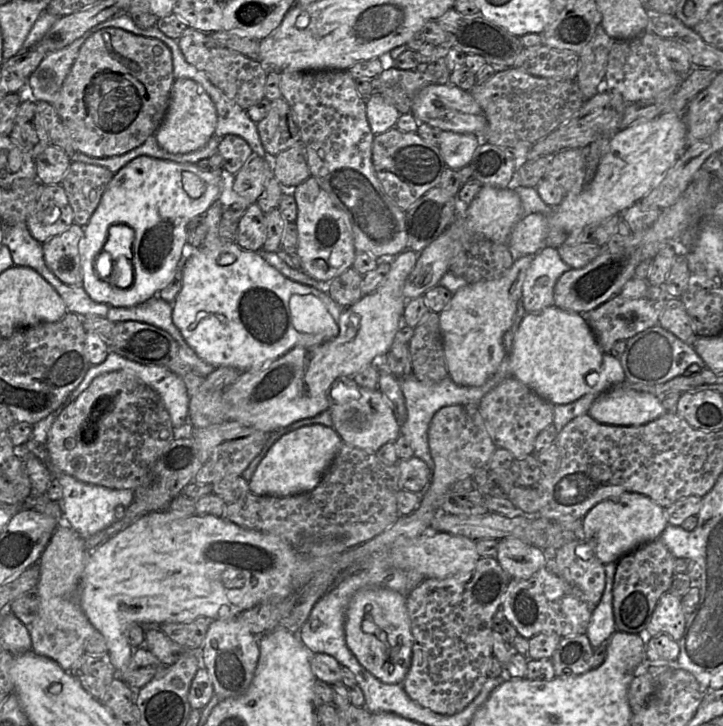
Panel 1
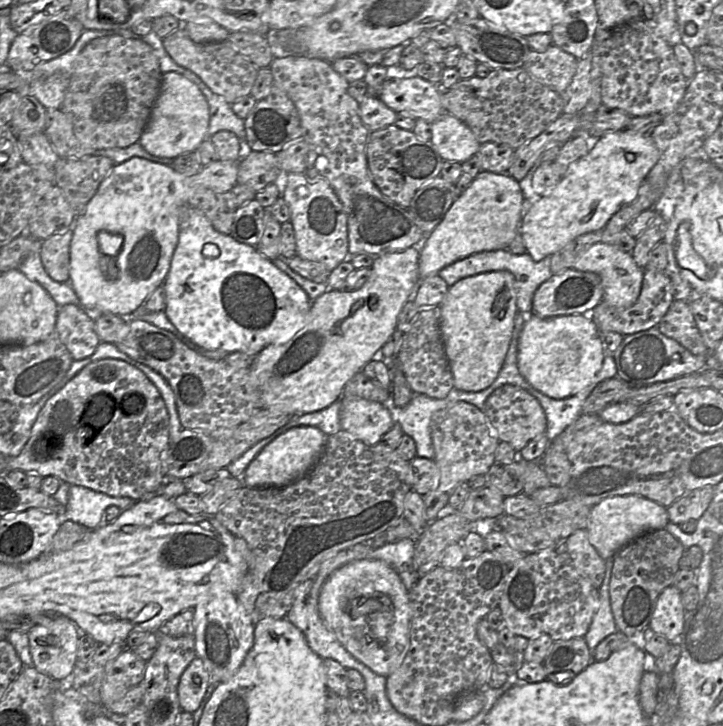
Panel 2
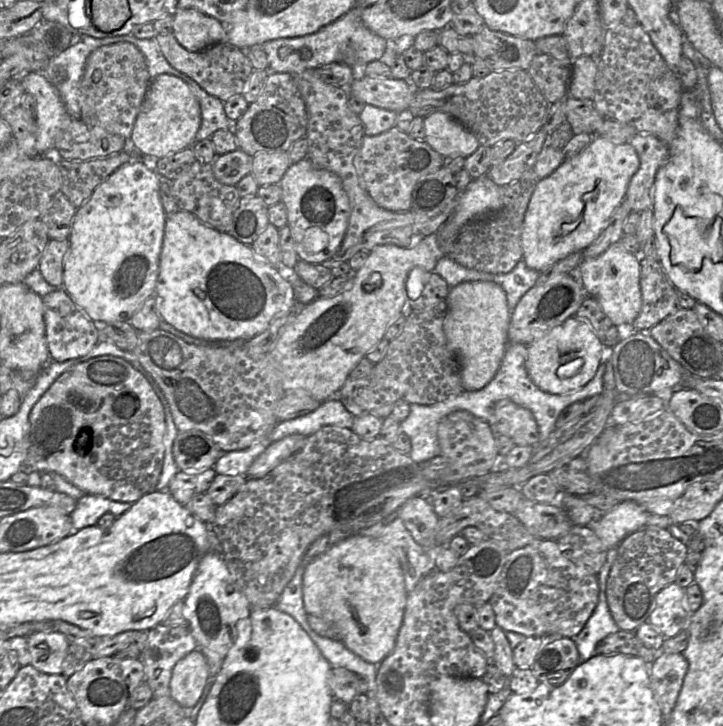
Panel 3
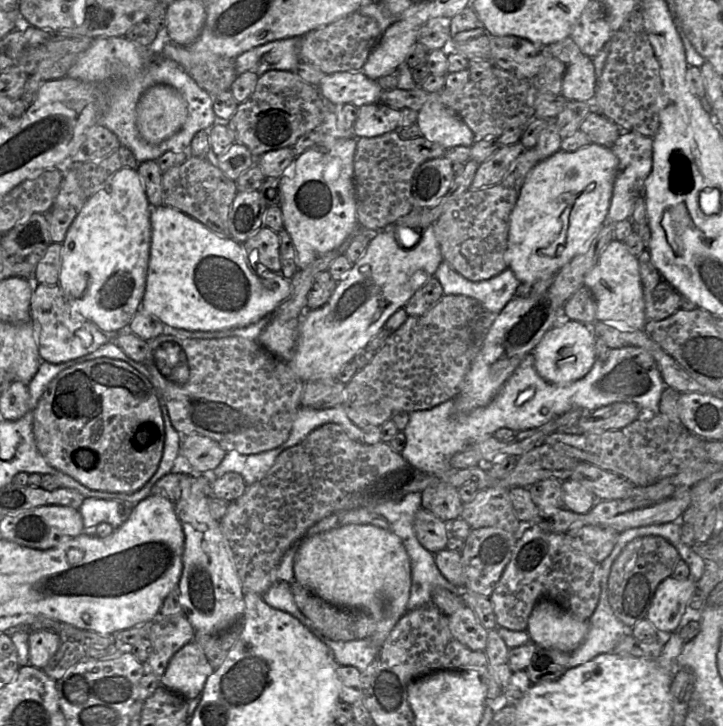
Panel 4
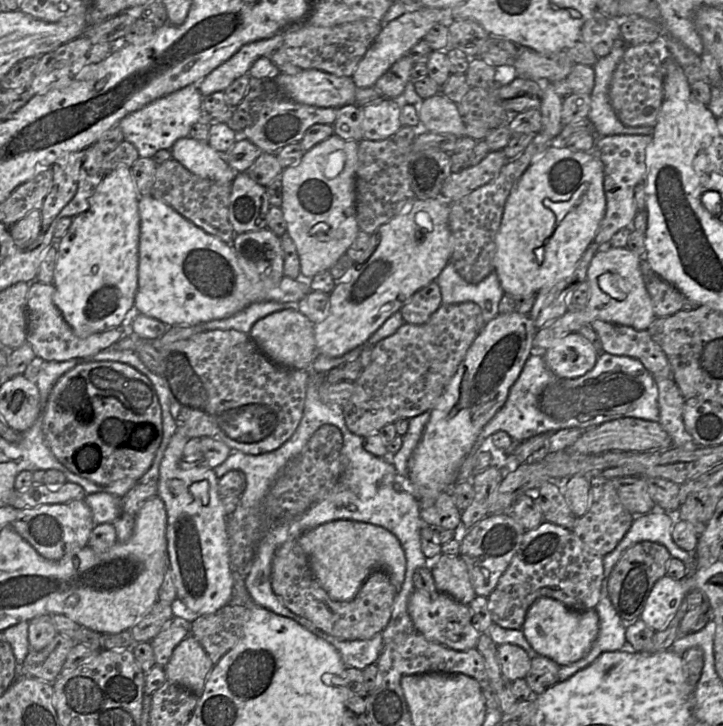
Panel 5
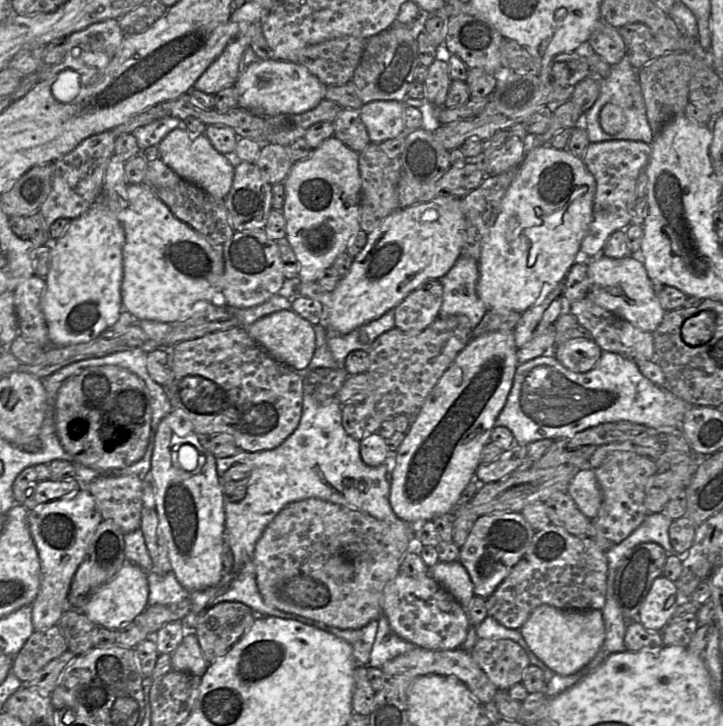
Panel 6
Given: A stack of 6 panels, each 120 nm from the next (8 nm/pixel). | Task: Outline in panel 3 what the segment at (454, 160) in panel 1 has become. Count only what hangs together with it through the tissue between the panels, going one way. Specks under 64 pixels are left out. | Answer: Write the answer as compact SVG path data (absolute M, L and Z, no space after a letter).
M434 112L424 118L425 139L443 157L473 154L480 143L459 121L444 112Z

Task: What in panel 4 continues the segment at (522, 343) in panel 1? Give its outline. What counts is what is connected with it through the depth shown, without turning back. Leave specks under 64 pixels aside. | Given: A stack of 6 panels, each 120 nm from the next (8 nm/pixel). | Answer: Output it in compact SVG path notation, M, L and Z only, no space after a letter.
M562 319L550 329L533 350L535 370L545 381L568 384L583 378L596 361L595 338L590 326L579 321Z

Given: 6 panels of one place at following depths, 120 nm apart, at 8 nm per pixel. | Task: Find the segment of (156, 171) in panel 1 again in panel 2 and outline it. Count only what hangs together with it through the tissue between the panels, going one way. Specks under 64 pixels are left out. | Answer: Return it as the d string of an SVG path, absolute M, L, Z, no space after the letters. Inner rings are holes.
M132 157L121 164L115 165L100 184L83 213L76 217L72 227L69 284L77 294L80 305L84 309L97 310L104 314L133 317L132 313L142 308L149 295L158 287L163 286L167 277L179 238L180 207L188 206L190 199L199 188L208 188L216 193L231 191L237 184L237 175L238 162L229 160L213 162L203 167L198 174L191 176L178 173L169 165L139 157ZM100 232L116 234L122 238L122 247L116 256L108 257L101 252L99 245ZM108 259L113 259L115 262L117 268L115 279L110 279L106 270Z

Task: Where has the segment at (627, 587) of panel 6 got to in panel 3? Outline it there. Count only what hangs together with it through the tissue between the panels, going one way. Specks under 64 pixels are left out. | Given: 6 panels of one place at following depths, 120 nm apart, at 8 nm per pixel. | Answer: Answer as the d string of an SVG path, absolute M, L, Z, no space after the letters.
M644 527L626 536L617 546L617 556L612 564L606 586L609 611L620 630L635 632L654 609L656 595L667 585L676 581L679 568L685 563L688 546L674 537L667 528Z

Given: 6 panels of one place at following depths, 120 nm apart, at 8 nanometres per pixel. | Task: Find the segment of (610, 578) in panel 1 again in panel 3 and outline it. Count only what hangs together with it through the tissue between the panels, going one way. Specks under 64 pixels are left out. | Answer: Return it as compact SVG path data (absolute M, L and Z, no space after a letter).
M617 547L609 549L607 559L597 575L599 583L598 604L584 628L573 638L581 662L585 662L597 655L596 647L599 642L608 635L620 630L609 611L606 599L607 579L616 556Z

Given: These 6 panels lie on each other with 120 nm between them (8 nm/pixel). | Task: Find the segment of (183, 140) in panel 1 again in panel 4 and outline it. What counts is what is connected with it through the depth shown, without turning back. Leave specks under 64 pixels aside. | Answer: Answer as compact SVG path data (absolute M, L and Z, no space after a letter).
M156 84L141 95L136 108L136 124L145 141L160 144L182 128L187 114L187 103L174 87Z

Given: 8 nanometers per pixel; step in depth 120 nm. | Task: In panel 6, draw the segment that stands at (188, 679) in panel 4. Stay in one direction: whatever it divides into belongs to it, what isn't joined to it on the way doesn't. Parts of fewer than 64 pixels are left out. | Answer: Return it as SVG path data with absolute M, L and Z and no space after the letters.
M195 634L185 635L171 654L172 670L202 677L210 663L205 659Z

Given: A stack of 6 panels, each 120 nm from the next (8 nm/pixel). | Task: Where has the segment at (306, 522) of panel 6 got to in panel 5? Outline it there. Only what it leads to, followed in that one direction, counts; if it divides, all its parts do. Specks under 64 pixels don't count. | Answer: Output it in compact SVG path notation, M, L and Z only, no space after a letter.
M297 540L286 541L276 551L272 560L271 585L289 610L342 640L367 640L382 633L391 618L394 598L398 592L389 575L379 569L366 578L353 599L332 599L313 576L308 557Z

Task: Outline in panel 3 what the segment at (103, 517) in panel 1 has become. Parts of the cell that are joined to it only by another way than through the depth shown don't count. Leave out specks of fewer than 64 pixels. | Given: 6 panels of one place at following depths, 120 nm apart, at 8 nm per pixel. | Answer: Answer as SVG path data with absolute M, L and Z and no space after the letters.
M85 494L77 500L77 506L71 513L73 528L81 530L94 526L105 513L112 513L119 517L125 513L133 503L111 500L101 495Z

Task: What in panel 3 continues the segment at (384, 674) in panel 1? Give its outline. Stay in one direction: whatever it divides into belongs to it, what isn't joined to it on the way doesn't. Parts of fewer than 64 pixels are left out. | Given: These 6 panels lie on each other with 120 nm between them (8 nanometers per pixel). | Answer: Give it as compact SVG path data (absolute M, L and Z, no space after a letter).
M359 533L312 559L303 575L306 612L332 625L350 651L373 664L380 664L393 651L407 597L404 573L394 551L385 542Z

